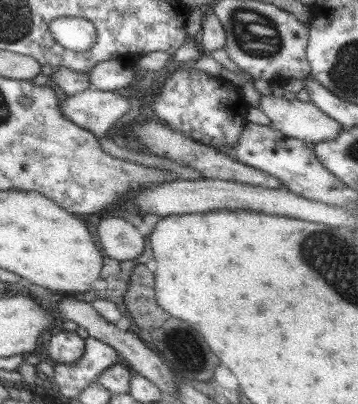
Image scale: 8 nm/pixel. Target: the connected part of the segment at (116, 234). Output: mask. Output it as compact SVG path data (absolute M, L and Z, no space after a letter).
M105 218L97 226L103 252L123 262L137 258L145 248L145 230L135 227L123 218Z

